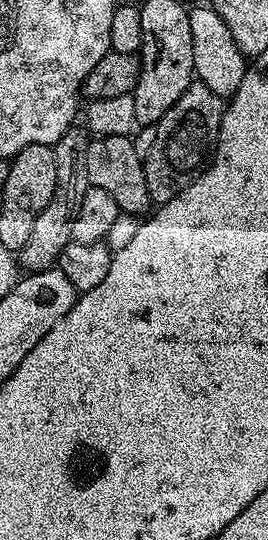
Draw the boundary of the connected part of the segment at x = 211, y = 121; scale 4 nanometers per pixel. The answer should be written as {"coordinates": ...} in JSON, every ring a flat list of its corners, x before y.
{"coordinates":[[193,81,186,93,182,93,182,97,178,97,178,101,174,101,174,105,170,105,160,122,155,124,156,132,150,145,150,153,142,157,146,189,153,204,170,202,180,192,179,179,183,175,191,176,209,158,210,152,216,146,216,139,220,136,225,106,225,100,218,93,206,89,202,82]]}

